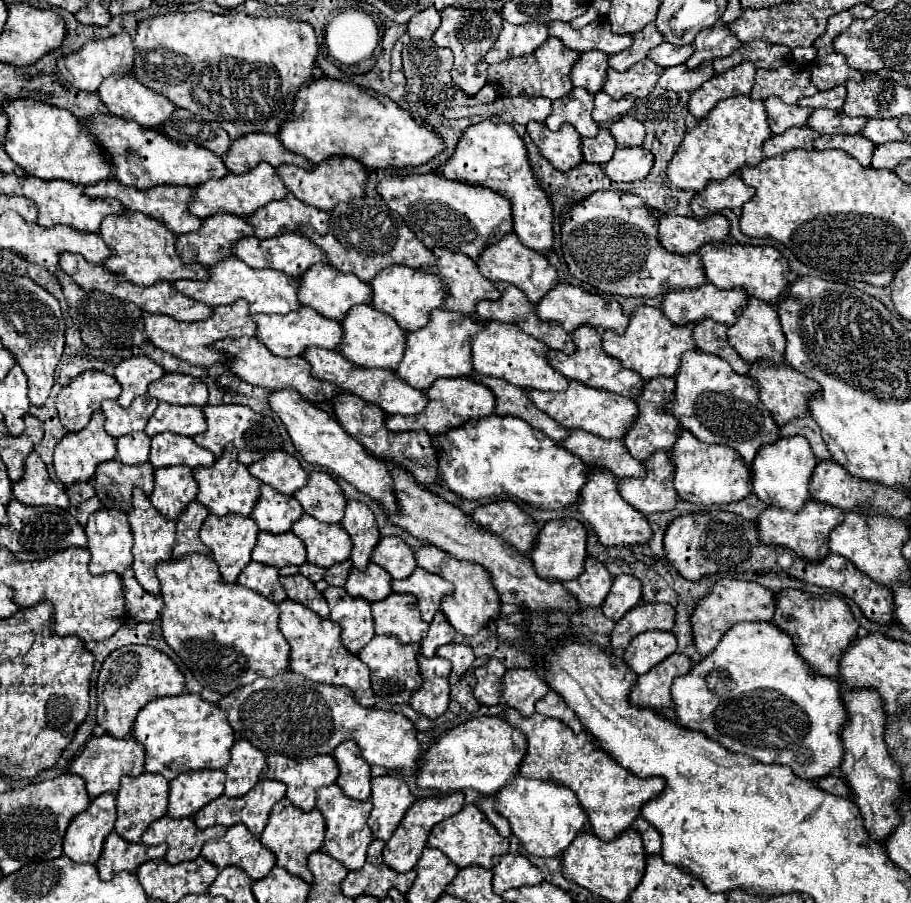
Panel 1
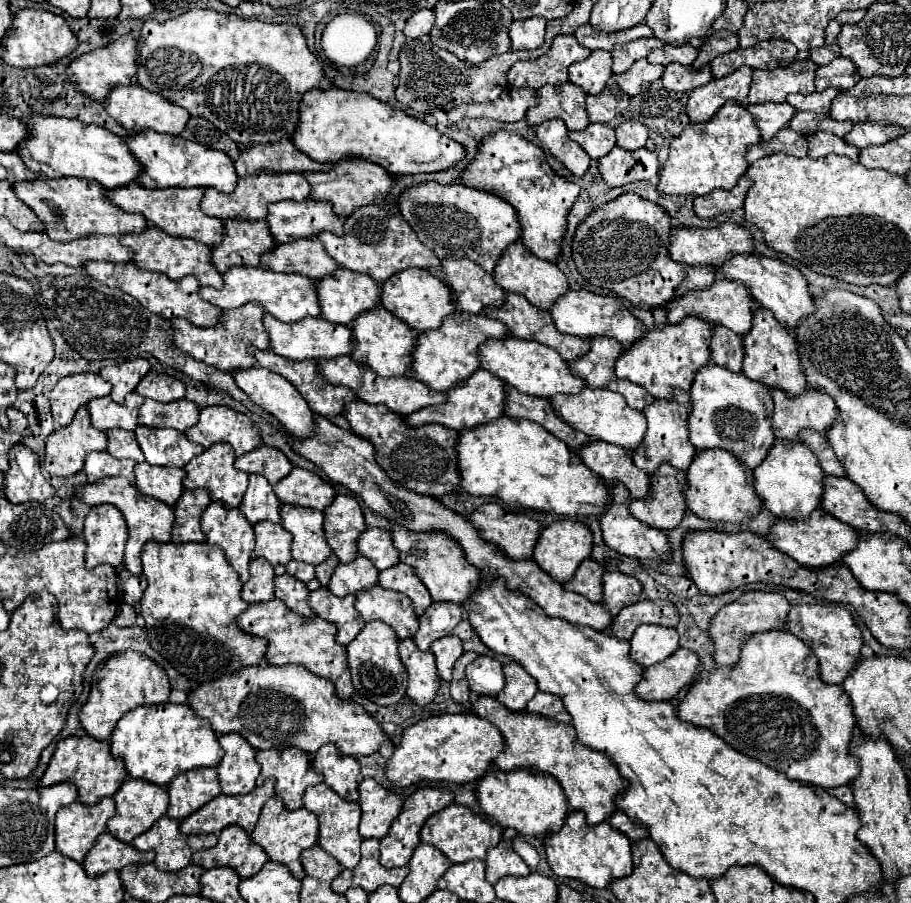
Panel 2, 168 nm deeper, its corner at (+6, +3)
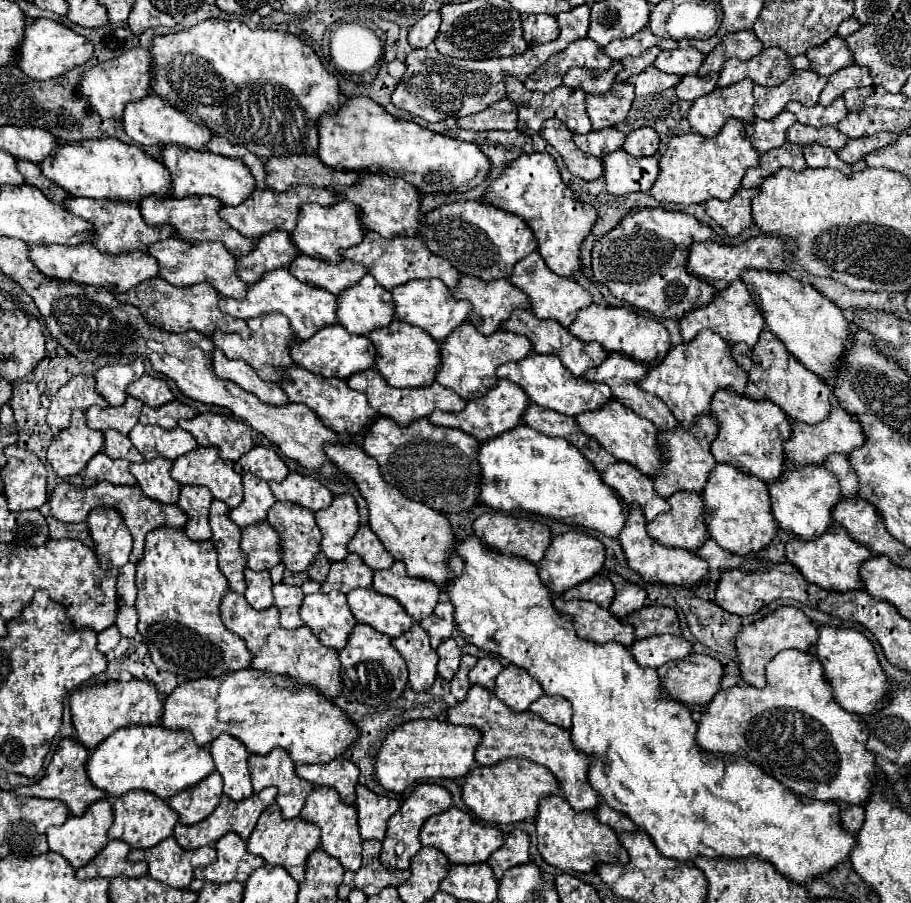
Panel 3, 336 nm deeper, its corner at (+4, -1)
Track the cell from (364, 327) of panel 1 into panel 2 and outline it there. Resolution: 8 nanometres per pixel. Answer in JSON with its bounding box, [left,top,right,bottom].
[351,305,417,377]

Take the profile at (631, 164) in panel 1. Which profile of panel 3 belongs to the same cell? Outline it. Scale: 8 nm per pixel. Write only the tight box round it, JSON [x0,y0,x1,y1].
[603,149,659,195]

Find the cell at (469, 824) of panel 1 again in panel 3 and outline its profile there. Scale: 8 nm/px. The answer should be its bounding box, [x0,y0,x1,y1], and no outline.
[421,807,503,863]

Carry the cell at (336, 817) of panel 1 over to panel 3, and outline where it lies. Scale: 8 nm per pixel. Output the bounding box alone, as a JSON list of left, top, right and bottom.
[301,787,361,871]

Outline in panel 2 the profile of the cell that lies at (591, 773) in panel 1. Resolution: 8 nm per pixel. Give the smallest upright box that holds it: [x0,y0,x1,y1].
[473,697,629,825]

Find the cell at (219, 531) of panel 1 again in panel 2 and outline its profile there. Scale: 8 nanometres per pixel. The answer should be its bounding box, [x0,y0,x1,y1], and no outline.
[201,501,255,583]

